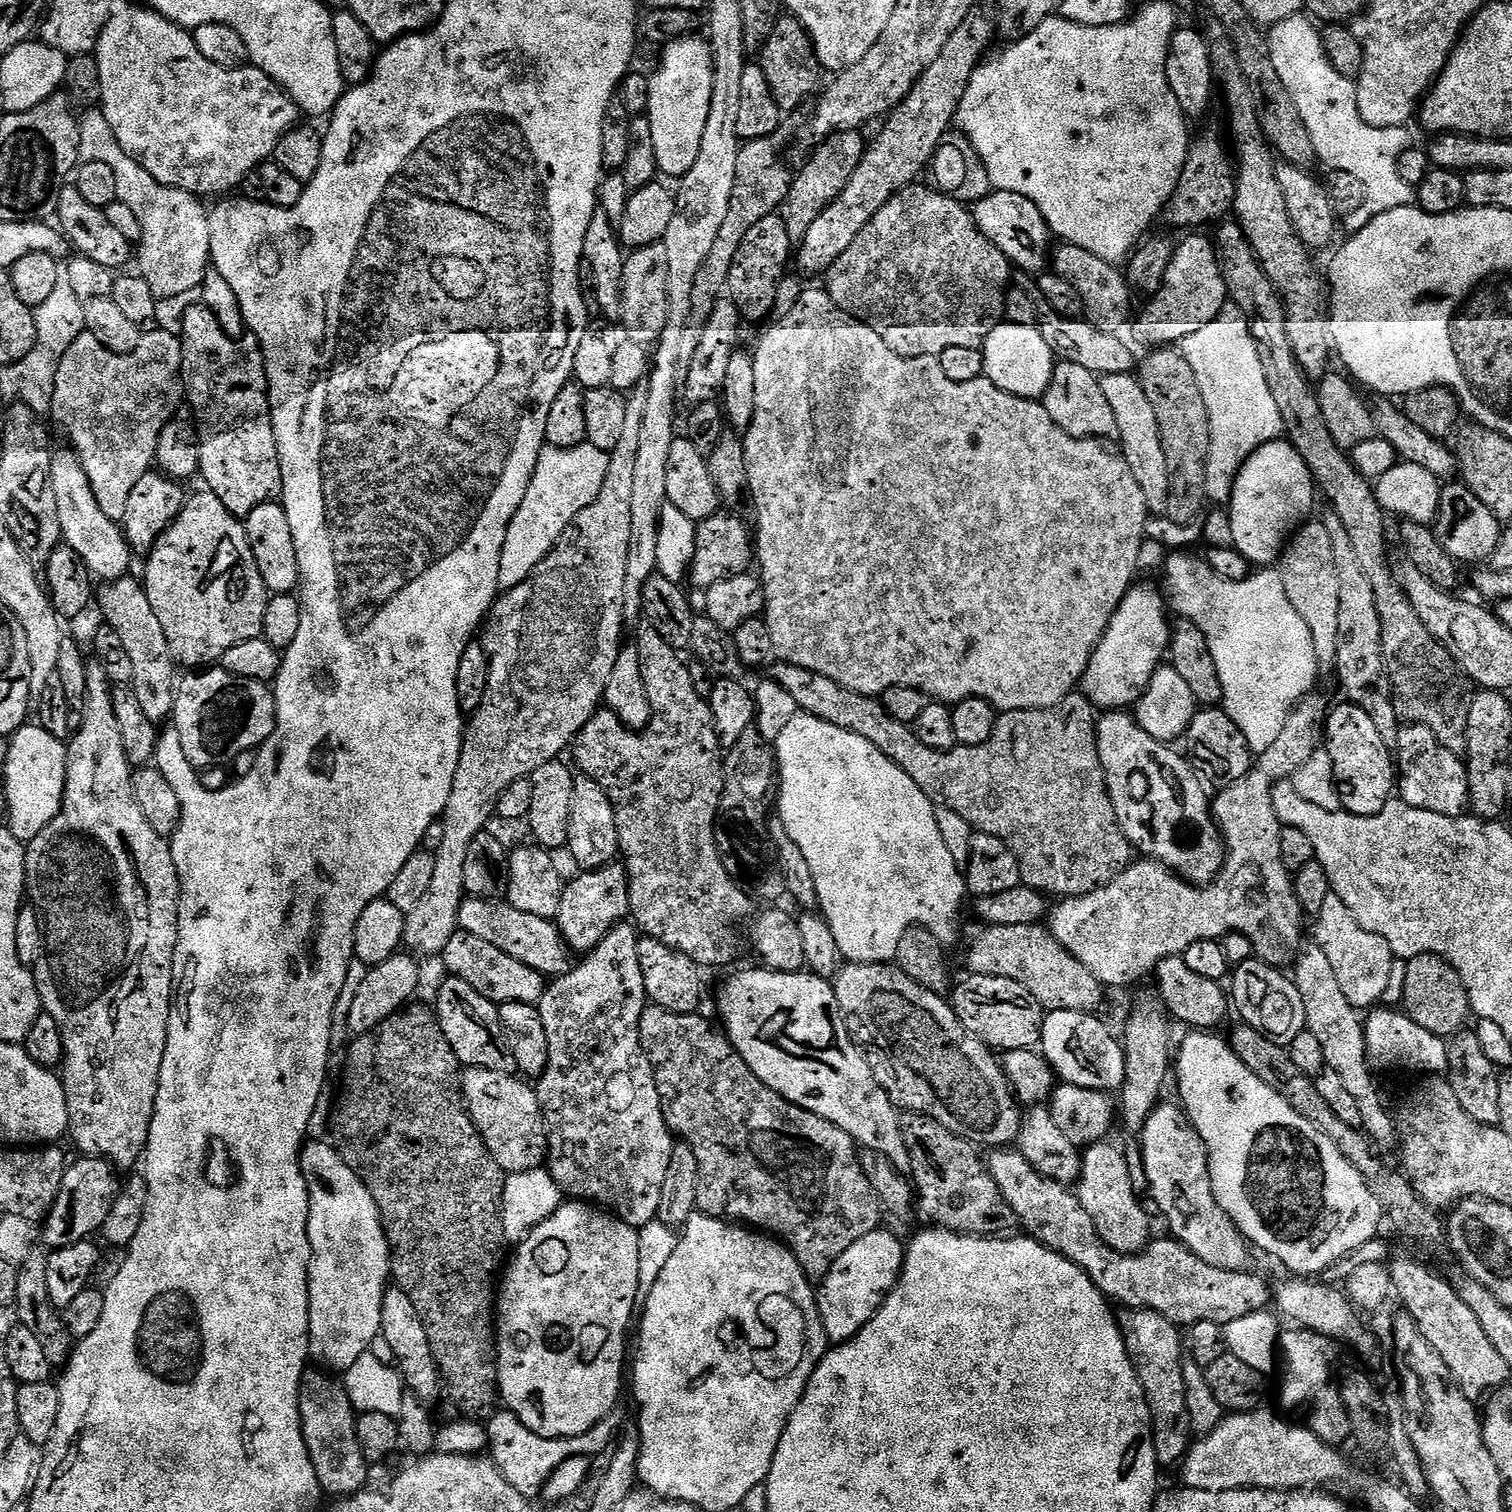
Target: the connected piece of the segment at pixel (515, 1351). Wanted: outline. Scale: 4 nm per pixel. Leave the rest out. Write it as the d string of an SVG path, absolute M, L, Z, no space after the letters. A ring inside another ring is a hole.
M564 1202L560 1209L546 1222L542 1222L526 1239L519 1241L516 1257L509 1259L502 1283L498 1288L498 1311L496 1321L496 1369L498 1370L499 1395L506 1408L521 1419L534 1434L548 1439L570 1438L585 1434L595 1423L602 1422L617 1407L620 1396L620 1383L626 1380L626 1360L624 1364L624 1343L627 1342L628 1327L633 1327L632 1311L638 1308L636 1295L640 1293L638 1282L638 1242L640 1233L622 1222L616 1216L587 1202Z

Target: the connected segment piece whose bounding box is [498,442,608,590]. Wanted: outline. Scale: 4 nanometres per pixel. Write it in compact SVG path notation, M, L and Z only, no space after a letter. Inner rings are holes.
M582 443L576 448L549 448L540 451L538 466L532 475L526 498L518 506L518 514L506 530L506 542L502 546L502 562L498 570L501 589L507 590L526 582L538 562L550 554L552 547L562 538L566 526L602 490L602 482L608 469L608 453L598 450L590 443Z

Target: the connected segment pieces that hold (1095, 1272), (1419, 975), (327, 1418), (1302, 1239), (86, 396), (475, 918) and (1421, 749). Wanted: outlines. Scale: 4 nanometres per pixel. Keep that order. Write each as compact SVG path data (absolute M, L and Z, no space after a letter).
M1005 1146L989 1151L986 1163L988 1173L994 1178L994 1182L998 1182L998 1188L1002 1190L1002 1196L1006 1198L1010 1210L1014 1210L1019 1227L1033 1240L1074 1262L1074 1266L1082 1269L1092 1279L1094 1286L1098 1286L1103 1296L1107 1296L1112 1302L1121 1300L1125 1309L1149 1308L1177 1326L1191 1326L1200 1322L1226 1325L1250 1314L1263 1313L1263 1308L1270 1304L1270 1288L1268 1292L1263 1278L1255 1276L1255 1271L1218 1270L1210 1266L1210 1262L1202 1262L1202 1258L1195 1256L1185 1244L1175 1238L1153 1239L1141 1252L1119 1252L1106 1246L1094 1222L1090 1222L1090 1214L1086 1214L1086 1206L1082 1206L1079 1195L1069 1185L1059 1184L1038 1174L1038 1170L1034 1170L1034 1166L1030 1166L1030 1162L1026 1162L1026 1158L1015 1147Z
M1422 954L1407 961L1404 967L1404 1005L1403 1011L1418 1022L1430 1034L1451 1038L1465 1027L1470 1020L1468 991L1462 978L1448 961L1434 954Z
M316 1366L305 1371L300 1379L300 1429L314 1474L318 1474L321 1493L328 1495L329 1492L332 1498L353 1496L367 1485L364 1483L368 1480L370 1465L362 1454L362 1446L358 1446L357 1415L348 1391L335 1375Z
M1192 1030L1187 1035L1188 1037L1181 1044L1179 1041L1178 1055L1174 1060L1174 1076L1175 1079L1176 1076L1180 1079L1181 1098L1179 1097L1179 1099L1208 1151L1208 1173L1212 1179L1212 1189L1216 1200L1222 1206L1222 1210L1226 1210L1229 1218L1236 1223L1236 1229L1242 1233L1249 1245L1255 1246L1257 1249L1260 1247L1262 1251L1277 1256L1292 1271L1289 1273L1295 1274L1297 1277L1316 1278L1325 1272L1331 1264L1338 1262L1346 1254L1358 1250L1358 1246L1366 1246L1366 1242L1377 1239L1379 1232L1376 1231L1380 1228L1380 1216L1382 1217L1380 1203L1374 1198L1374 1194L1370 1194L1362 1174L1358 1174L1358 1170L1344 1157L1342 1150L1338 1150L1338 1146L1334 1146L1334 1142L1330 1142L1330 1138L1326 1138L1326 1134L1314 1130L1314 1126L1310 1126L1310 1122L1306 1118L1302 1118L1302 1114L1298 1114L1298 1110L1294 1110L1294 1106L1290 1106L1290 1102L1286 1102L1277 1092L1270 1090L1270 1086L1266 1086L1266 1082L1262 1082L1262 1078L1258 1078L1258 1074L1251 1072L1232 1052L1227 1039L1219 1040L1216 1034L1209 1034L1204 1030Z
M85 330L63 355L54 379L51 419L56 419L72 439L71 447L86 470L86 478L90 478L90 490L94 490L94 498L98 500L102 514L117 522L126 518L130 493L142 474L153 471L158 438L166 422L176 415L182 404L180 337L175 331L152 331L156 330L148 330L141 335L138 350L119 356L106 350L94 334Z
M465 898L458 910L459 931L469 932L486 942L498 946L510 958L518 958L526 966L538 970L546 978L559 978L571 972L574 964L568 961L570 949L553 921L522 914L514 905L498 900L473 900Z
M1421 724L1401 727L1394 745L1398 761L1398 796L1418 810L1430 810L1443 816L1462 816L1469 811L1468 769L1461 757L1454 755L1434 738Z

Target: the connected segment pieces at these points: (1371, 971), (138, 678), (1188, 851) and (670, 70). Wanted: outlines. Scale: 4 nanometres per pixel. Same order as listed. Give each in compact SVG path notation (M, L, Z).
M1333 895L1326 898L1322 914L1314 917L1314 924L1314 943L1320 947L1322 954L1326 954L1326 958L1330 958L1334 965L1334 975L1342 985L1350 1006L1358 1010L1375 1009L1383 1001L1380 999L1387 994L1388 987L1392 984L1394 957L1386 938L1370 934L1370 930L1362 930L1362 926L1358 926L1358 918L1354 918L1354 914L1346 910L1346 902Z
M126 575L121 580L105 583L99 589L98 604L100 612L104 615L103 623L118 634L123 642L128 657L134 665L134 678L131 687L136 693L146 718L157 726L163 725L172 715L172 707L176 704L176 688L178 665L172 658L172 651L166 642L166 633L158 623L154 609L150 607L150 598L146 598L146 590L139 579L132 580L131 575Z
M1128 710L1105 711L1096 722L1096 741L1114 814L1128 843L1193 886L1212 883L1224 867L1226 844L1214 823L1209 789L1188 757L1150 738Z
M691 34L672 40L663 45L660 65L656 73L648 76L649 102L646 115L650 122L650 138L654 138L654 158L657 169L668 176L683 178L694 166L698 158L698 146L702 144L702 130L706 128L706 114L709 113L710 94L712 93L712 50L707 39Z

